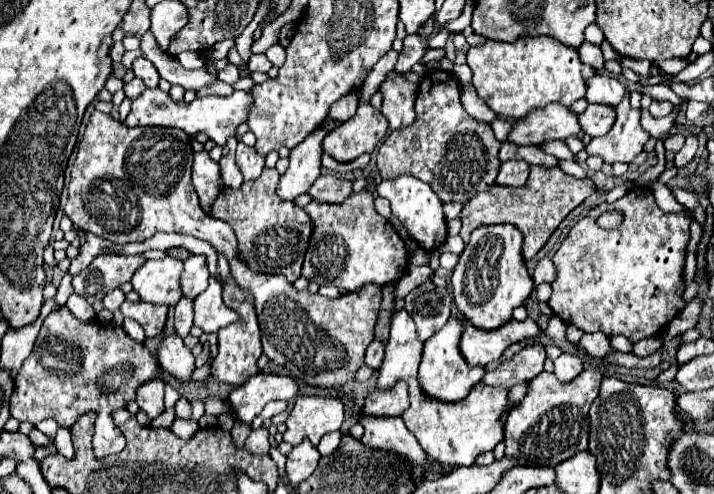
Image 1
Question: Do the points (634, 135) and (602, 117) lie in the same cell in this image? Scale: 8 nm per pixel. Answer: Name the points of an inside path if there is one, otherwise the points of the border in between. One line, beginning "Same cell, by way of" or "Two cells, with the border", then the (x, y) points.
Two cells, with the border (593, 138), (604, 136), (613, 127), (613, 122), (616, 118), (615, 108)

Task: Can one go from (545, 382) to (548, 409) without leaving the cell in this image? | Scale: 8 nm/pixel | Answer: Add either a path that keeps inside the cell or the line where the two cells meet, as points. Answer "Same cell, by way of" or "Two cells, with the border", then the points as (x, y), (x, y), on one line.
Same cell, by way of (544, 396)

